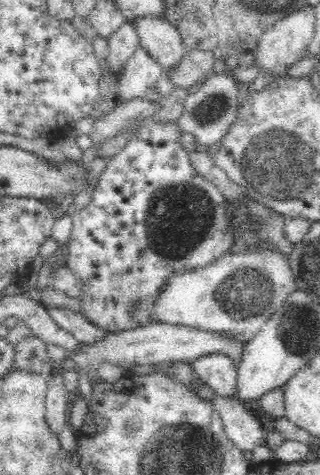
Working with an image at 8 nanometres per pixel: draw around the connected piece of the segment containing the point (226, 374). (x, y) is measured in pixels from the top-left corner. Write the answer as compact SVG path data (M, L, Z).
M207 354L191 363L195 377L215 395L234 399L238 392L237 371L231 358L223 354Z

